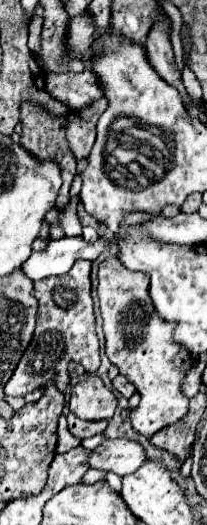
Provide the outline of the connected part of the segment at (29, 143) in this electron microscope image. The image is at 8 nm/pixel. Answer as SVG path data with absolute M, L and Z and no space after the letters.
M21 105L21 125L23 125L23 133L21 133L21 141L19 145L29 151L31 155L35 155L39 161L57 161L59 163L59 169L61 169L61 179L63 179L63 185L59 189L59 195L57 195L57 205L55 209L57 211L63 211L65 205L69 203L69 187L71 187L71 181L75 177L75 169L77 169L77 163L73 159L73 153L69 151L67 147L67 139L65 139L65 125L67 125L67 115L63 117L51 117L45 109L39 109L35 105Z

